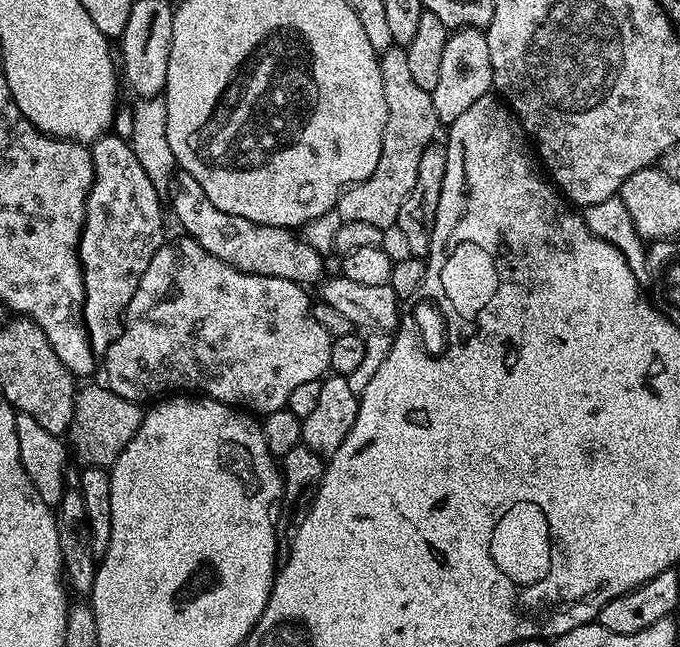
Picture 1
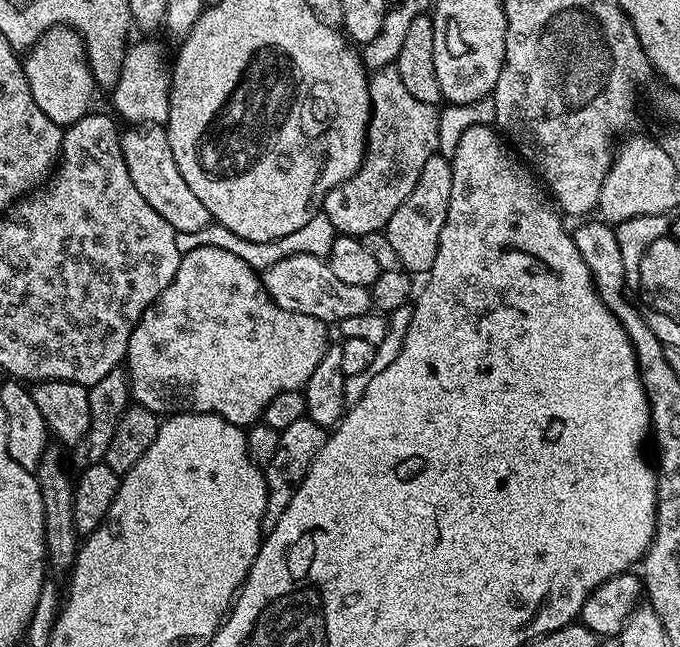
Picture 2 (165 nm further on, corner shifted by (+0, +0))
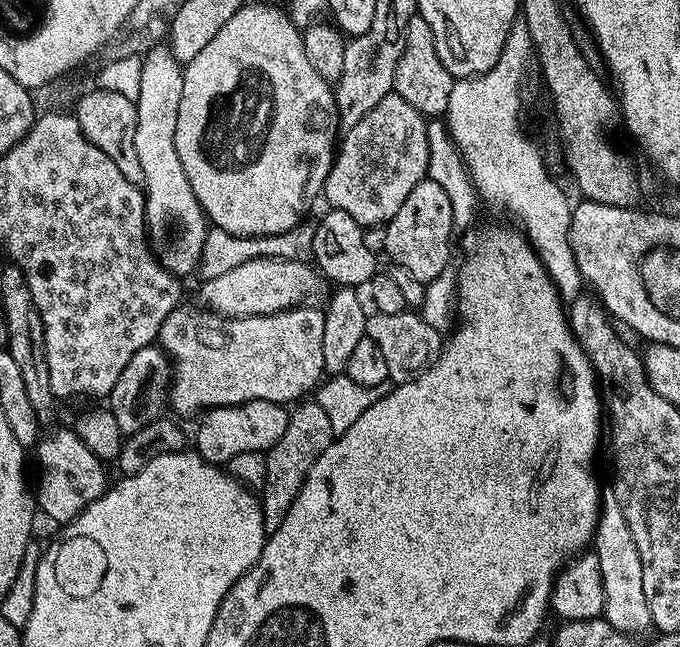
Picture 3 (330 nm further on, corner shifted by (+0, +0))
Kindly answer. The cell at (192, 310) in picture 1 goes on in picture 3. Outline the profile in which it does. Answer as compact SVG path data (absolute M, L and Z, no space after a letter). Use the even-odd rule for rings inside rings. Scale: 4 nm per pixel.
M177 306L160 327L158 344L170 361L171 380L167 403L177 412L177 417L195 417L207 412L209 408L225 408L251 400L265 400L288 406L307 397L304 395L308 391L309 395L321 383L325 375L322 362L324 313L319 307L301 306L269 316L247 316L237 320L217 316L208 310L201 313L196 324L188 328L188 312L184 306Z

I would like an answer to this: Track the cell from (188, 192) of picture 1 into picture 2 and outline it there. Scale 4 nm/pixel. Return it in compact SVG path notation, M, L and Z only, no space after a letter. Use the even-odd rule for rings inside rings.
M145 122L129 129L129 132L125 131L121 135L120 145L122 158L126 158L126 170L130 170L130 178L134 181L138 194L142 194L142 198L146 198L146 202L150 202L150 206L154 206L154 210L158 210L158 214L162 214L162 218L166 218L166 222L170 222L178 234L200 232L207 224L211 225L213 218L210 210L206 210L206 206L202 206L202 201L194 195L194 190L186 186L186 178L182 178L182 170L178 170L178 162L174 162L174 150L170 150L167 127L160 122Z

